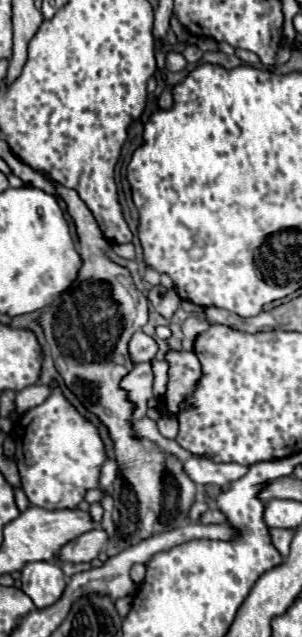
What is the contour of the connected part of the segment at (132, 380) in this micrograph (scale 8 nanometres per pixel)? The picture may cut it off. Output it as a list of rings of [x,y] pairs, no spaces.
[[[151,362],[135,364],[135,368],[123,378],[123,388],[135,400],[135,420],[141,420],[147,412],[147,400],[153,396],[153,370]]]

